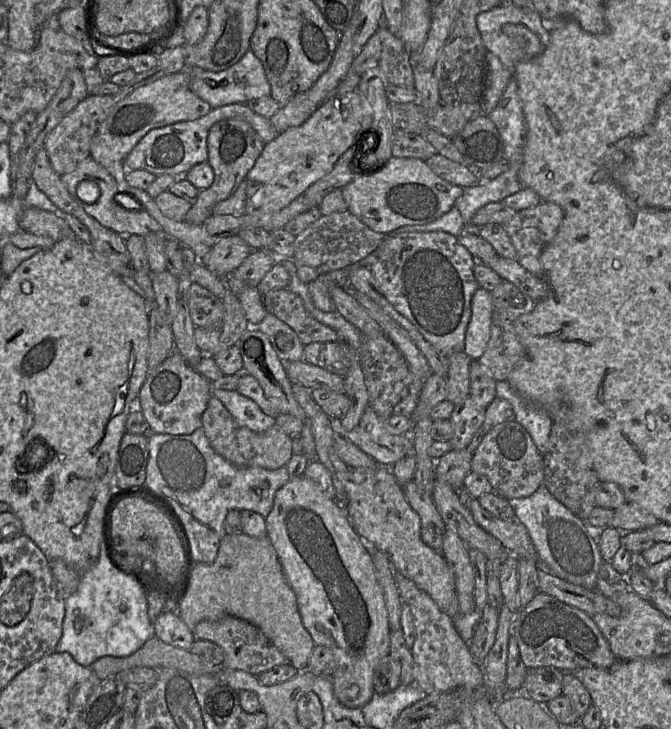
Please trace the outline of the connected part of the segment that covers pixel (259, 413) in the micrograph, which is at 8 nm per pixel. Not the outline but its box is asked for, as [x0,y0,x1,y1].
[212,388,276,432]

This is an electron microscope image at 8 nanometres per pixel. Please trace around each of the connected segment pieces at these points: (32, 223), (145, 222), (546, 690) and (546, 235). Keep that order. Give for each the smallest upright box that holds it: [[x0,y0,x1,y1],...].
[[19,208,76,242],[107,193,162,236],[523,666,564,706],[503,201,564,276]]

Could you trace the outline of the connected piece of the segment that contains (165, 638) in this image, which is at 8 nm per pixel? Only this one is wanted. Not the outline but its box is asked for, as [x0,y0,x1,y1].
[154,610,196,651]

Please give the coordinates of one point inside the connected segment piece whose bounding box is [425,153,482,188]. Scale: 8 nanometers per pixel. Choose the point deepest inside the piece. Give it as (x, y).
(453, 172)

